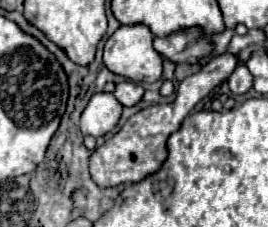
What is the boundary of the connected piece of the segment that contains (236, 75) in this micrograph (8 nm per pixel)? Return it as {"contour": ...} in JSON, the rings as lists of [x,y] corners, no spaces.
{"contour":[[[238,64],[238,68],[228,78],[228,86],[232,94],[246,94],[252,88],[252,74],[244,64]]]}

